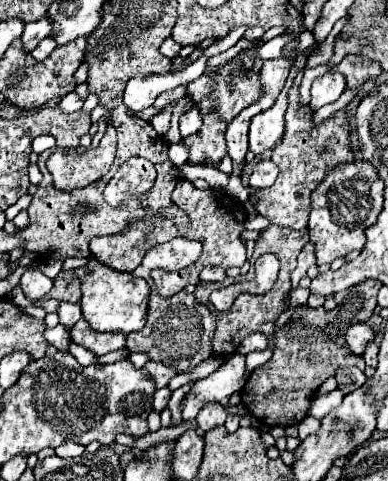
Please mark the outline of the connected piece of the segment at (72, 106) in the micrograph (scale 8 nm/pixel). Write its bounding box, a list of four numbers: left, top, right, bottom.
[58,92,84,114]

